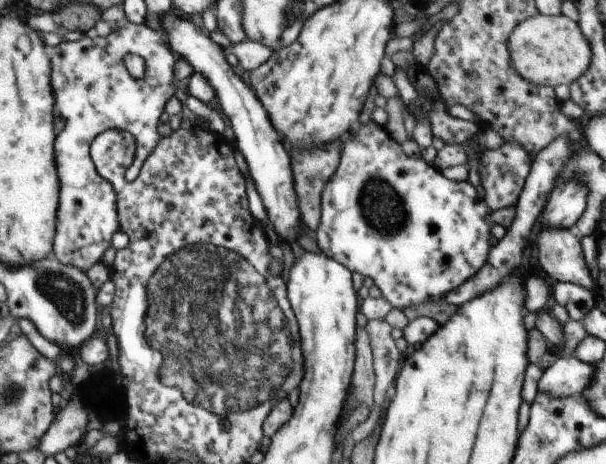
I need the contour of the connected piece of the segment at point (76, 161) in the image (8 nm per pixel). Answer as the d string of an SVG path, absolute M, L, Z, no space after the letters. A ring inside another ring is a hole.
M129 22L125 27L113 29L107 37L84 33L78 41L63 40L55 46L51 60L53 93L55 93L55 107L59 109L65 127L55 139L55 163L59 180L57 225L53 240L53 252L57 261L63 265L71 265L87 273L93 265L102 261L102 257L109 247L112 247L111 237L120 230L117 213L116 191L109 181L97 173L90 158L90 145L93 139L108 129L125 130L131 133L136 141L137 157L126 171L126 180L132 182L137 179L145 160L162 138L159 136L159 119L165 111L165 103L183 87L183 83L174 81L173 69L176 59L169 49L166 35L162 30L155 31L146 23L135 25ZM128 54L139 55L145 61L145 72L142 79L132 77L125 64L124 57Z

